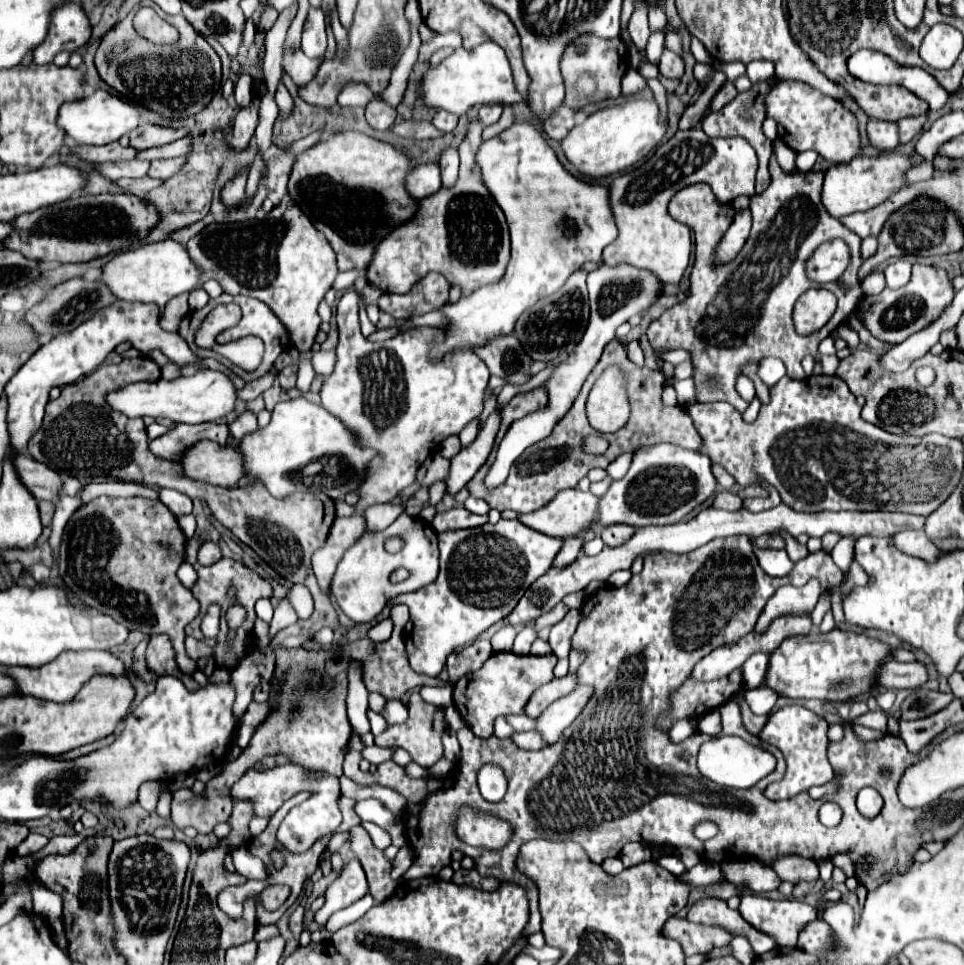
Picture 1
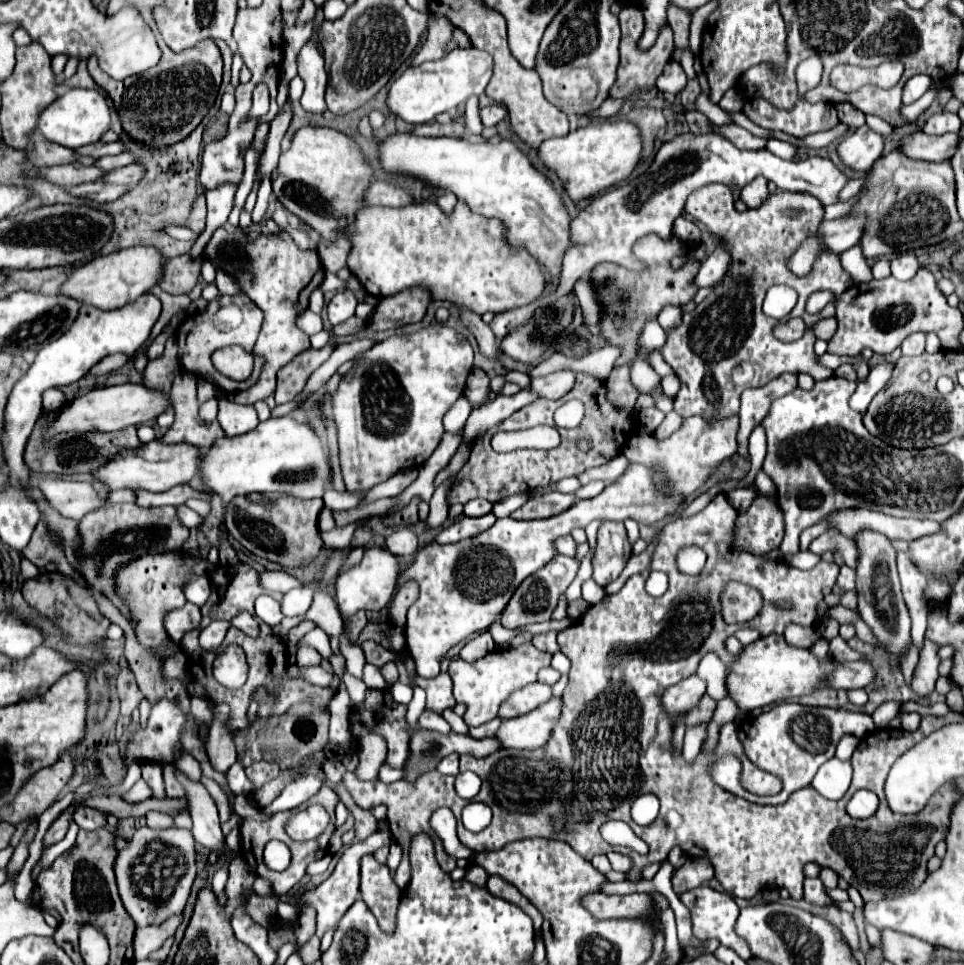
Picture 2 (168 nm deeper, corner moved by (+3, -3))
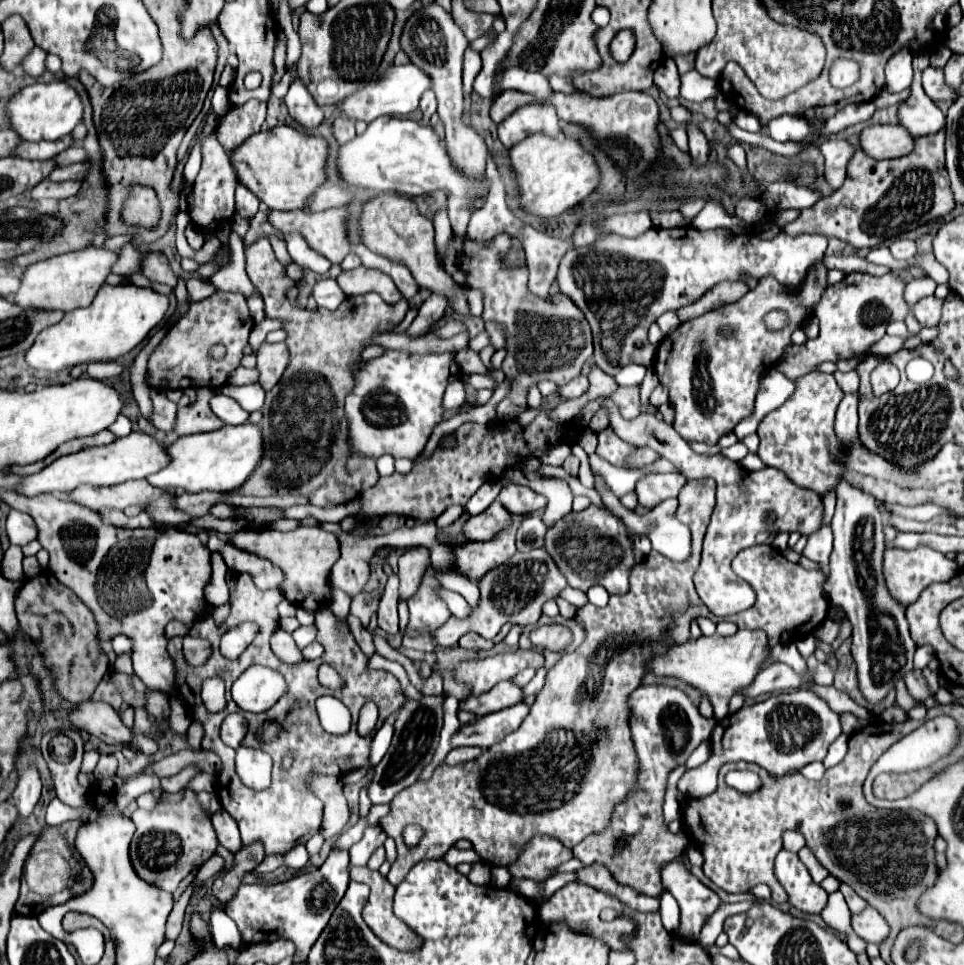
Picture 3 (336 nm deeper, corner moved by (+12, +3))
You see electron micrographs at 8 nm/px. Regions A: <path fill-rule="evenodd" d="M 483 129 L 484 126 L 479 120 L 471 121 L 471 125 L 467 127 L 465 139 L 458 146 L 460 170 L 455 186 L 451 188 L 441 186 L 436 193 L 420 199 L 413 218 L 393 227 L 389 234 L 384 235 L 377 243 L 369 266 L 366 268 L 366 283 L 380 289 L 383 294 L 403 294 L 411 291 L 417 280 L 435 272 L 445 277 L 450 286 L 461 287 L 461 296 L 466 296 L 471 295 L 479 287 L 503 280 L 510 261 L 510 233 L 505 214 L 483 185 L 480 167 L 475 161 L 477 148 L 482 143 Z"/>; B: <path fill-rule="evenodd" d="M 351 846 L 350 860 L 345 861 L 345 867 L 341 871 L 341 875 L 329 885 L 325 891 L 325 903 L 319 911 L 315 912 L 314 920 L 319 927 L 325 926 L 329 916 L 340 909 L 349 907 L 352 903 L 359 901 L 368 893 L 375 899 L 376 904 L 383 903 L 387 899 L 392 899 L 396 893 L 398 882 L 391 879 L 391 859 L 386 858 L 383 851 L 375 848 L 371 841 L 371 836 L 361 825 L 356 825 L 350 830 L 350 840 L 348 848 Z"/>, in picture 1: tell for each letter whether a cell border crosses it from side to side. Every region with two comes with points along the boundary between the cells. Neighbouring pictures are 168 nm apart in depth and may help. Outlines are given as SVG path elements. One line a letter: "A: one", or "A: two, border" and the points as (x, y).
A: one
B: two, border (351, 856), (355, 857), (362, 866), (369, 892)

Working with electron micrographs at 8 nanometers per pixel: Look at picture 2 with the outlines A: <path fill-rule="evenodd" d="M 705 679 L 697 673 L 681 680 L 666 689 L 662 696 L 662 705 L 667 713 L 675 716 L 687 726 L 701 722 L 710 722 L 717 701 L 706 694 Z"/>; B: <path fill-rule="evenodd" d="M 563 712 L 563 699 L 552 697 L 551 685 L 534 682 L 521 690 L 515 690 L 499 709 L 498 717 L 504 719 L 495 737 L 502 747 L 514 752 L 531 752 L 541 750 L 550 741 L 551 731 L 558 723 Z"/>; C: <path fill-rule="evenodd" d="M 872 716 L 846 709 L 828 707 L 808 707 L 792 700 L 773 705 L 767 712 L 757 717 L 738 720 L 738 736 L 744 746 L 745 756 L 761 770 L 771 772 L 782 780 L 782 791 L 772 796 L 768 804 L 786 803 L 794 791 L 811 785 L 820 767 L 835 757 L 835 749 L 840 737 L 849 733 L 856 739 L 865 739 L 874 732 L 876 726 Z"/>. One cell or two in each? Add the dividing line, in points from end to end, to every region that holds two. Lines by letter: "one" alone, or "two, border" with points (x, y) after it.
A: two, border (705, 692), (697, 704), (685, 712), (682, 721)
B: two, border (553, 697), (528, 713), (504, 719)
C: one

